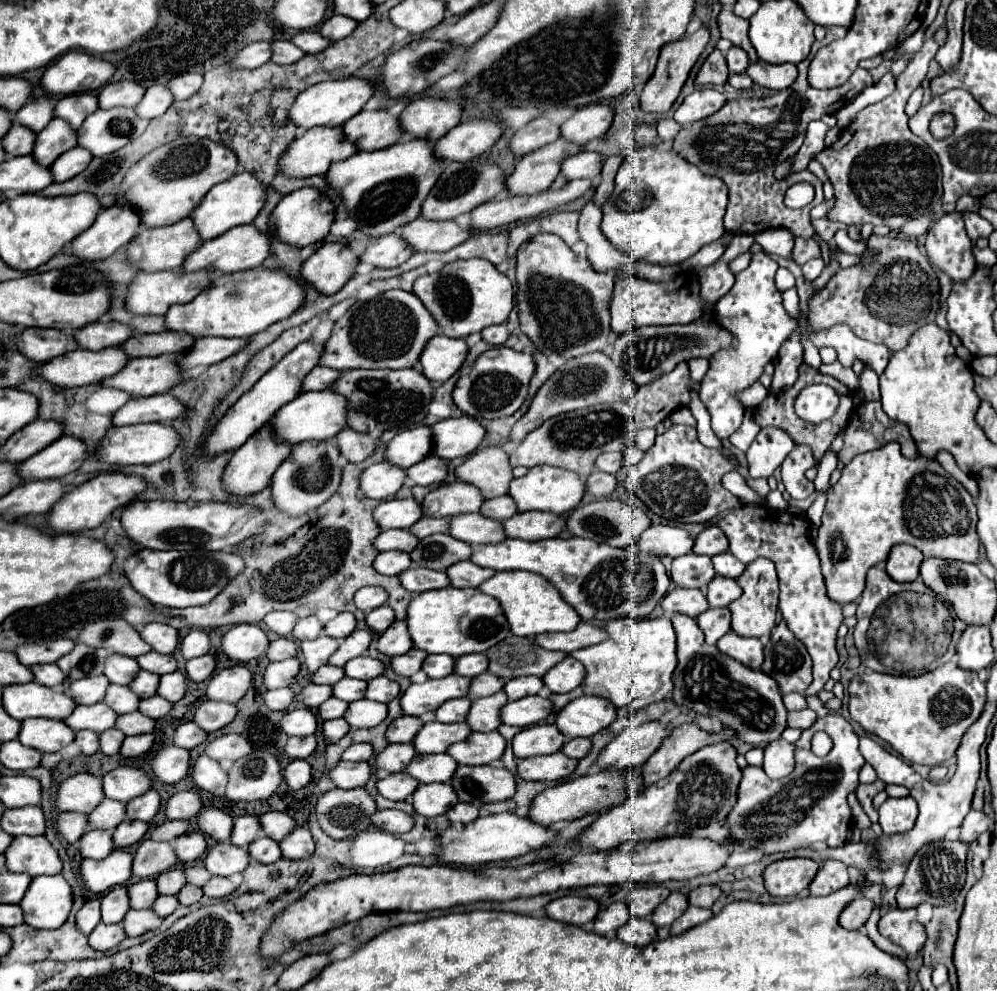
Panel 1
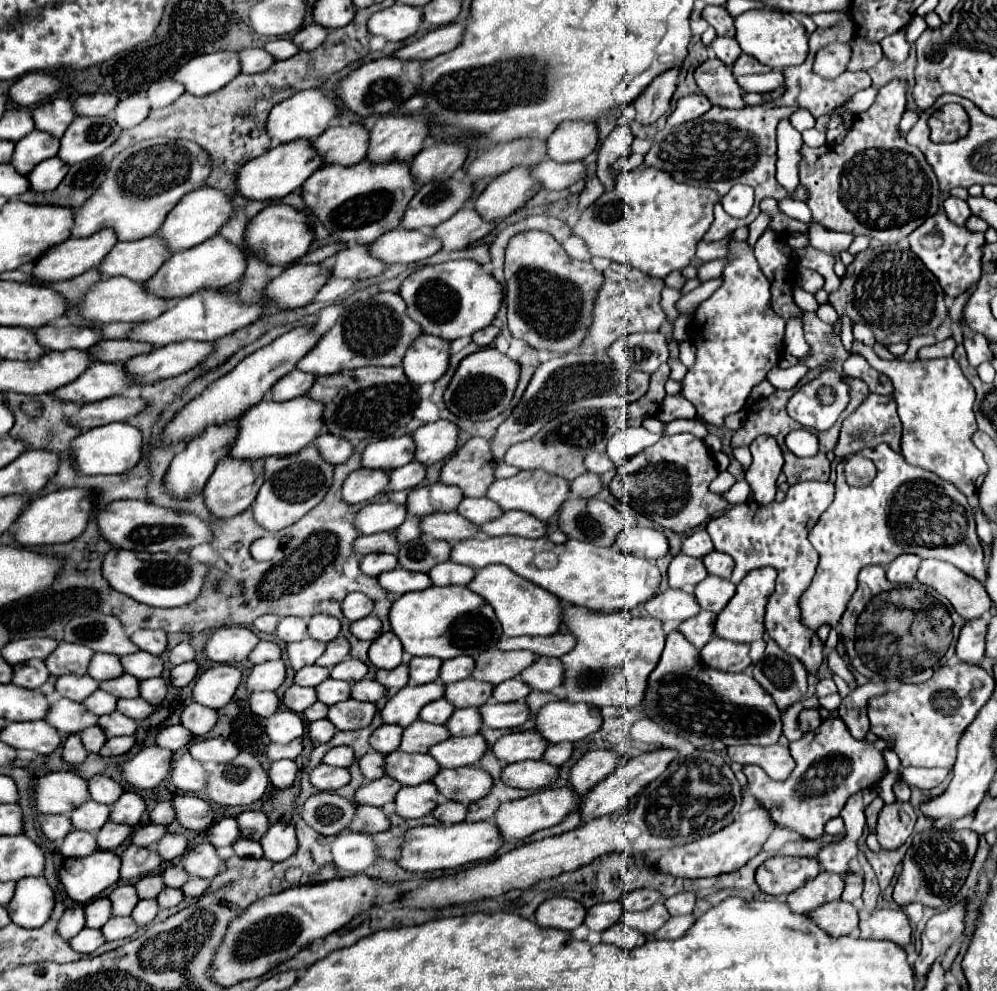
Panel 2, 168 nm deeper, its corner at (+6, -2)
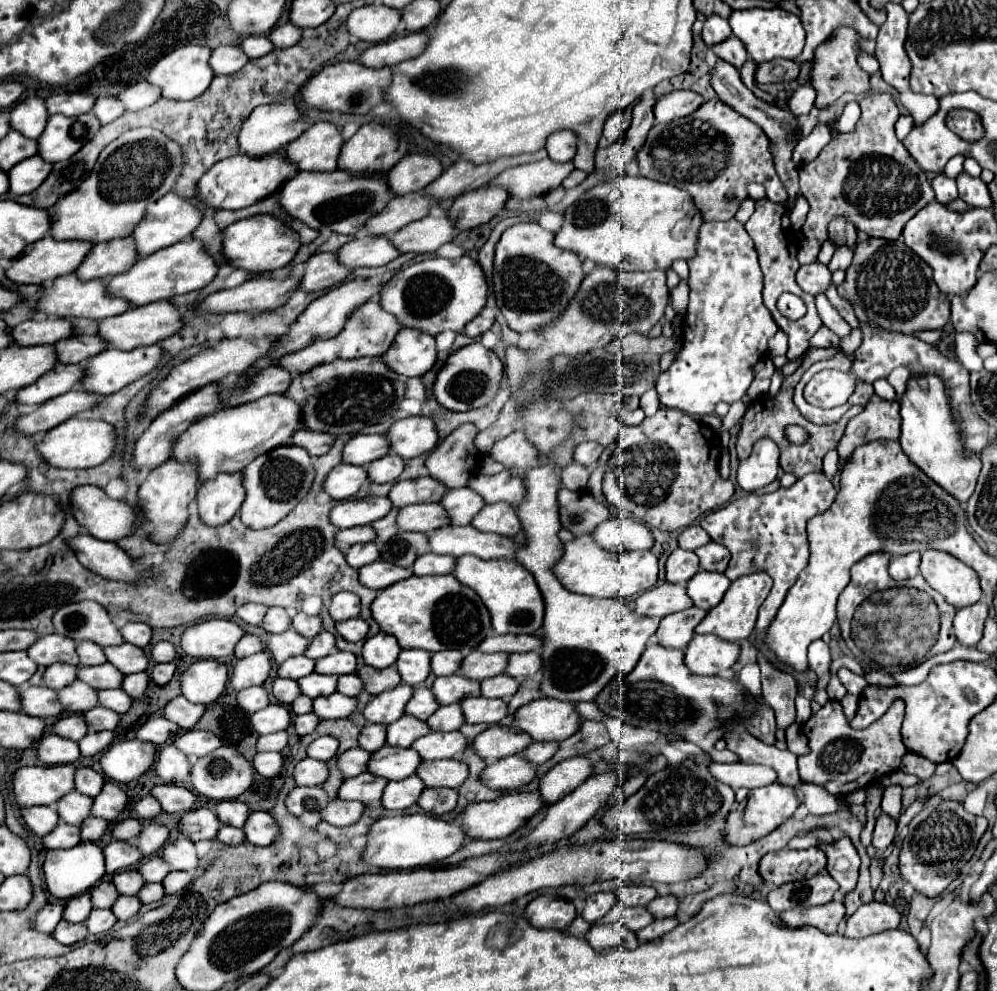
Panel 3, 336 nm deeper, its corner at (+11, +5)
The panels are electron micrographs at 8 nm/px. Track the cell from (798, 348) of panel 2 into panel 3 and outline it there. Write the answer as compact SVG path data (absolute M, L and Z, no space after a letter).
M778 331L770 341L768 341L768 351L772 357L776 355L786 355L788 351L788 337L784 331Z

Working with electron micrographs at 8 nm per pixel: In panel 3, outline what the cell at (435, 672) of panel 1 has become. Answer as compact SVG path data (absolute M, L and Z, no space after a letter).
M424 649L400 651L396 659L396 669L402 681L406 681L408 685L422 685L430 673L430 653L426 653Z

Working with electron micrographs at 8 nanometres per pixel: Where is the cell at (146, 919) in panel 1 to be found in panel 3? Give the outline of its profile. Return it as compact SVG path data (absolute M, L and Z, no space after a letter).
M92 909L92 913L86 919L88 933L104 933L116 923L116 917L110 909Z

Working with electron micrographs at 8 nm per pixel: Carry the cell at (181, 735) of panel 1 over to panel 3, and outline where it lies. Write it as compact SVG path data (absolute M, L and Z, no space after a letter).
M156 717L156 719L148 719L138 731L136 731L136 739L140 741L150 741L154 745L164 745L166 741L170 741L176 733L178 733L178 725L174 725L172 721L164 719L164 717Z

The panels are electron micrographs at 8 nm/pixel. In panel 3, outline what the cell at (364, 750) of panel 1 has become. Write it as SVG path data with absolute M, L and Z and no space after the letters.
M318 737L306 749L308 757L318 759L318 761L332 759L336 755L336 751L338 751L338 741L334 741L334 737Z

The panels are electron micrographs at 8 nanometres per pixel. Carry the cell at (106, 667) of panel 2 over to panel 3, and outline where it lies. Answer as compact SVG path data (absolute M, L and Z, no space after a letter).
M90 641L78 643L78 657L80 657L80 665L102 665L102 663L106 663L102 647L94 645Z

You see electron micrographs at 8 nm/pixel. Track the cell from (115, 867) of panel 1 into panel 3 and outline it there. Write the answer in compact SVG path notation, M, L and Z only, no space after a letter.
M78 843L72 849L58 849L58 851L48 851L44 865L44 881L46 881L46 889L58 897L58 899L70 899L76 897L80 893L86 893L88 889L92 889L104 875L104 855L102 849L94 843Z

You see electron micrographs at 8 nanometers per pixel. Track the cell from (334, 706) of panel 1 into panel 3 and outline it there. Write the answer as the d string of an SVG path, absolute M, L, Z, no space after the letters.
M300 695L300 697L294 699L294 703L292 703L290 707L292 707L292 711L294 711L296 715L300 715L300 713L310 713L310 711L312 711L312 699L306 697L306 695Z

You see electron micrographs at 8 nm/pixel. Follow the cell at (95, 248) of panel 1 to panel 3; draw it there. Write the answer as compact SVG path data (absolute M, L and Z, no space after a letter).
M44 237L40 241L36 241L34 245L28 245L20 257L12 259L10 269L6 269L6 277L12 283L32 283L32 285L42 285L48 279L56 279L68 273L74 273L78 263L82 263L82 259L86 257L86 253L90 251L90 243L88 241L56 241L52 237Z

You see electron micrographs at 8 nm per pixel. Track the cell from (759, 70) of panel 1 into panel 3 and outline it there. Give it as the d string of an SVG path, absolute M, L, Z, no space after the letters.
M730 35L726 41L722 41L722 43L714 45L714 47L710 47L710 49L712 49L720 59L728 61L730 65L734 65L736 69L740 69L740 67L746 63L746 59L748 59L748 53L746 53L742 41L738 41L734 35Z

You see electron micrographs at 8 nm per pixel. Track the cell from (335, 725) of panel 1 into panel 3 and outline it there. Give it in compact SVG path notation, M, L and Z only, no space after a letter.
M314 713L296 715L296 719L294 719L294 727L296 727L296 733L298 733L298 735L308 735L308 733L312 733L312 731L316 729L318 721L320 721L320 719L318 719Z

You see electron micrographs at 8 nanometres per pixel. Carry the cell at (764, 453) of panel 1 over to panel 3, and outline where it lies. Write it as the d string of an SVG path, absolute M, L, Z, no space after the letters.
M762 439L754 445L752 455L738 467L738 485L744 491L758 491L770 485L778 475L778 447L774 441Z

